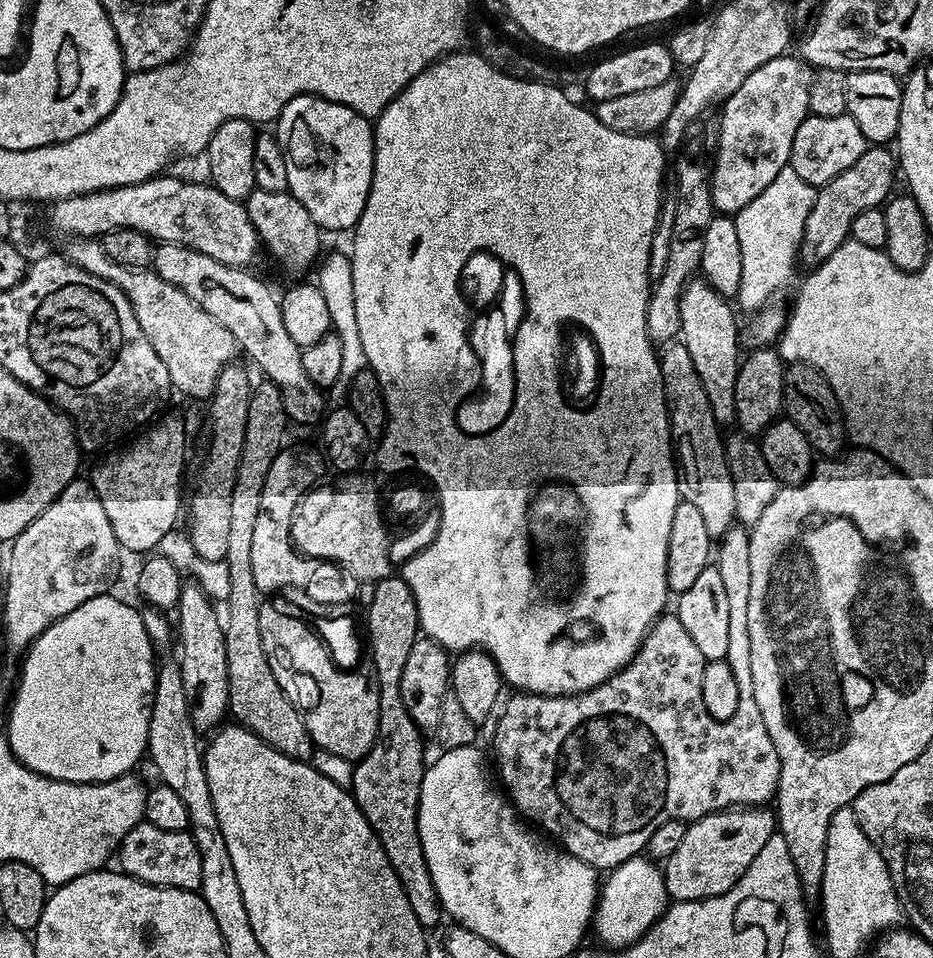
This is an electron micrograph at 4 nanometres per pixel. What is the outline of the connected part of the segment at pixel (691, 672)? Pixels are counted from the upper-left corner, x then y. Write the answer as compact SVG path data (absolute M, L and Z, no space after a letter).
M674 614L663 617L662 624L668 627L668 641L664 648L656 634L649 634L635 660L621 672L615 672L610 679L602 682L597 688L588 692L580 692L576 696L539 696L533 692L517 691L503 701L502 711L496 724L496 764L498 780L506 789L506 795L521 817L527 818L533 825L541 824L543 831L554 838L555 843L565 848L570 854L582 858L590 867L597 870L611 870L620 864L625 864L633 856L639 856L650 842L650 834L662 826L662 822L683 820L691 822L700 820L711 812L723 812L737 806L764 806L775 797L780 763L774 742L770 742L770 734L766 730L766 722L762 716L738 716L729 720L716 720L706 710L706 702L702 702L702 670L705 661L690 639L690 634L682 626L682 622Z

